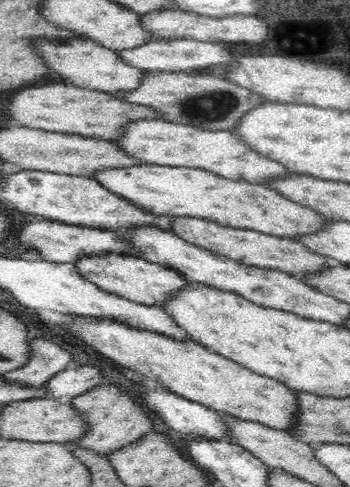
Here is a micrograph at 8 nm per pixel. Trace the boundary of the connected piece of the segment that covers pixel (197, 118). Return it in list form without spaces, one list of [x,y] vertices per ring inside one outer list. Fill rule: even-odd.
[[[147,71],[142,84],[132,92],[116,92],[118,98],[132,104],[152,107],[162,113],[162,119],[173,123],[189,124],[207,131],[231,130],[240,120],[268,100],[257,92],[238,86],[226,78],[212,74]]]

